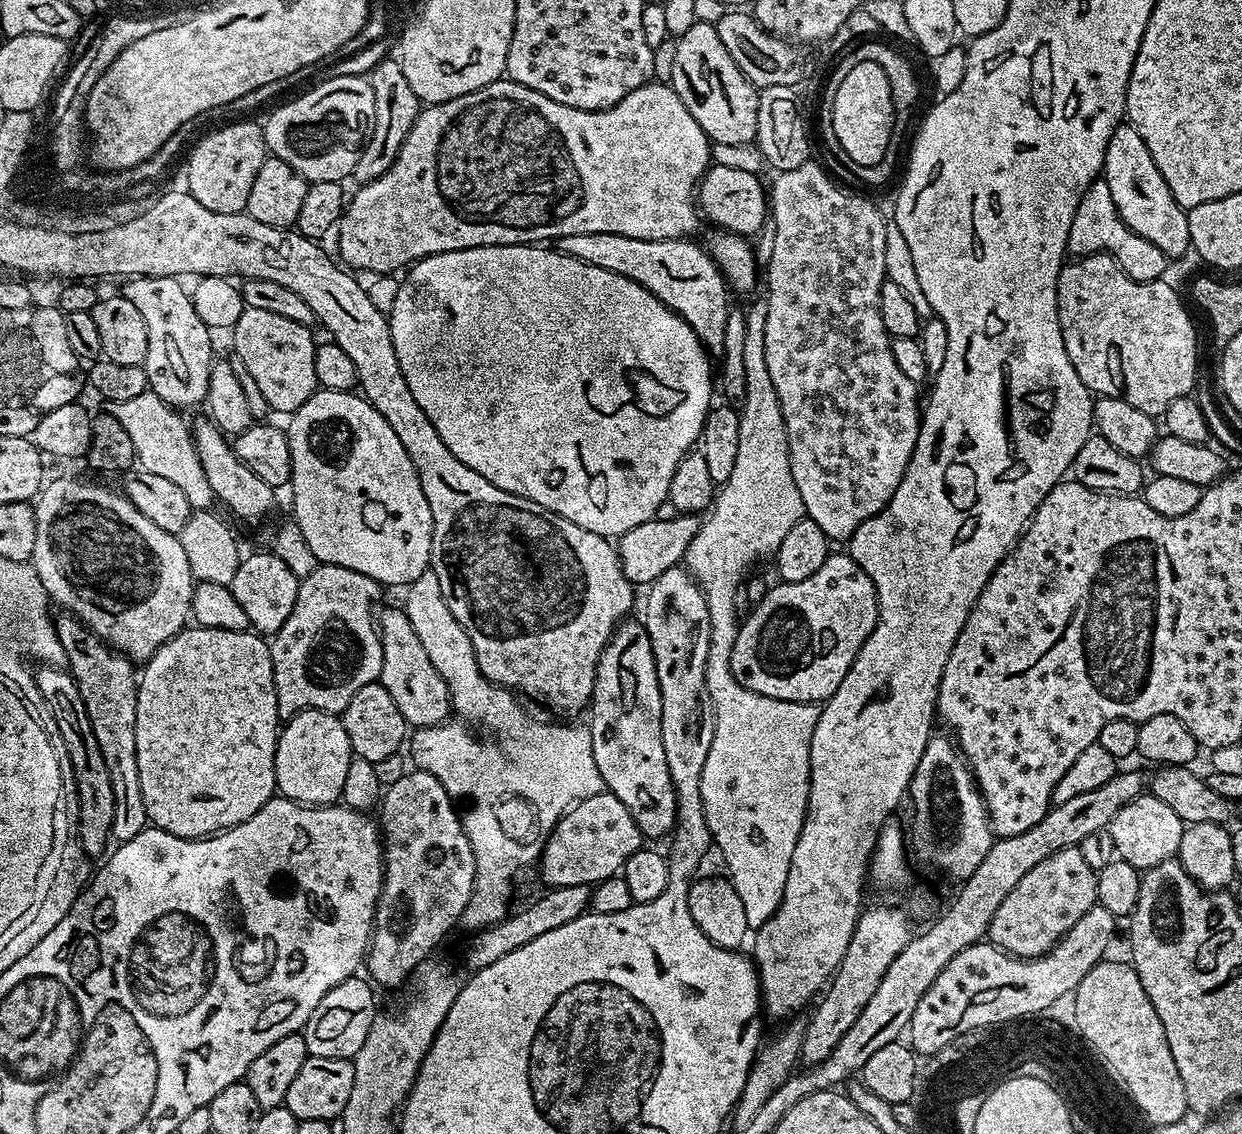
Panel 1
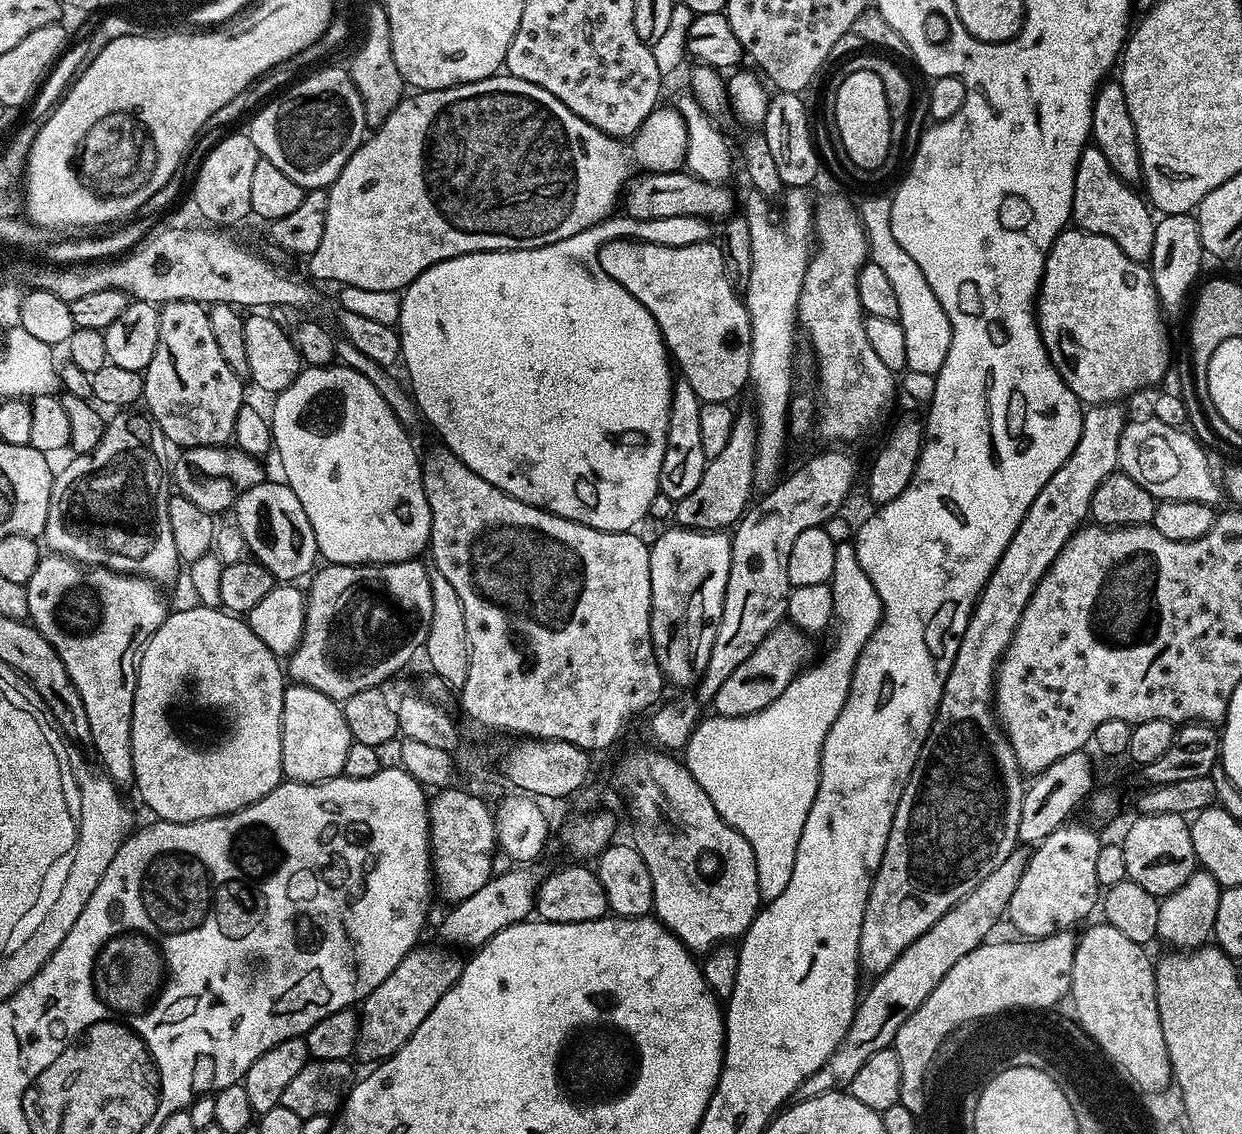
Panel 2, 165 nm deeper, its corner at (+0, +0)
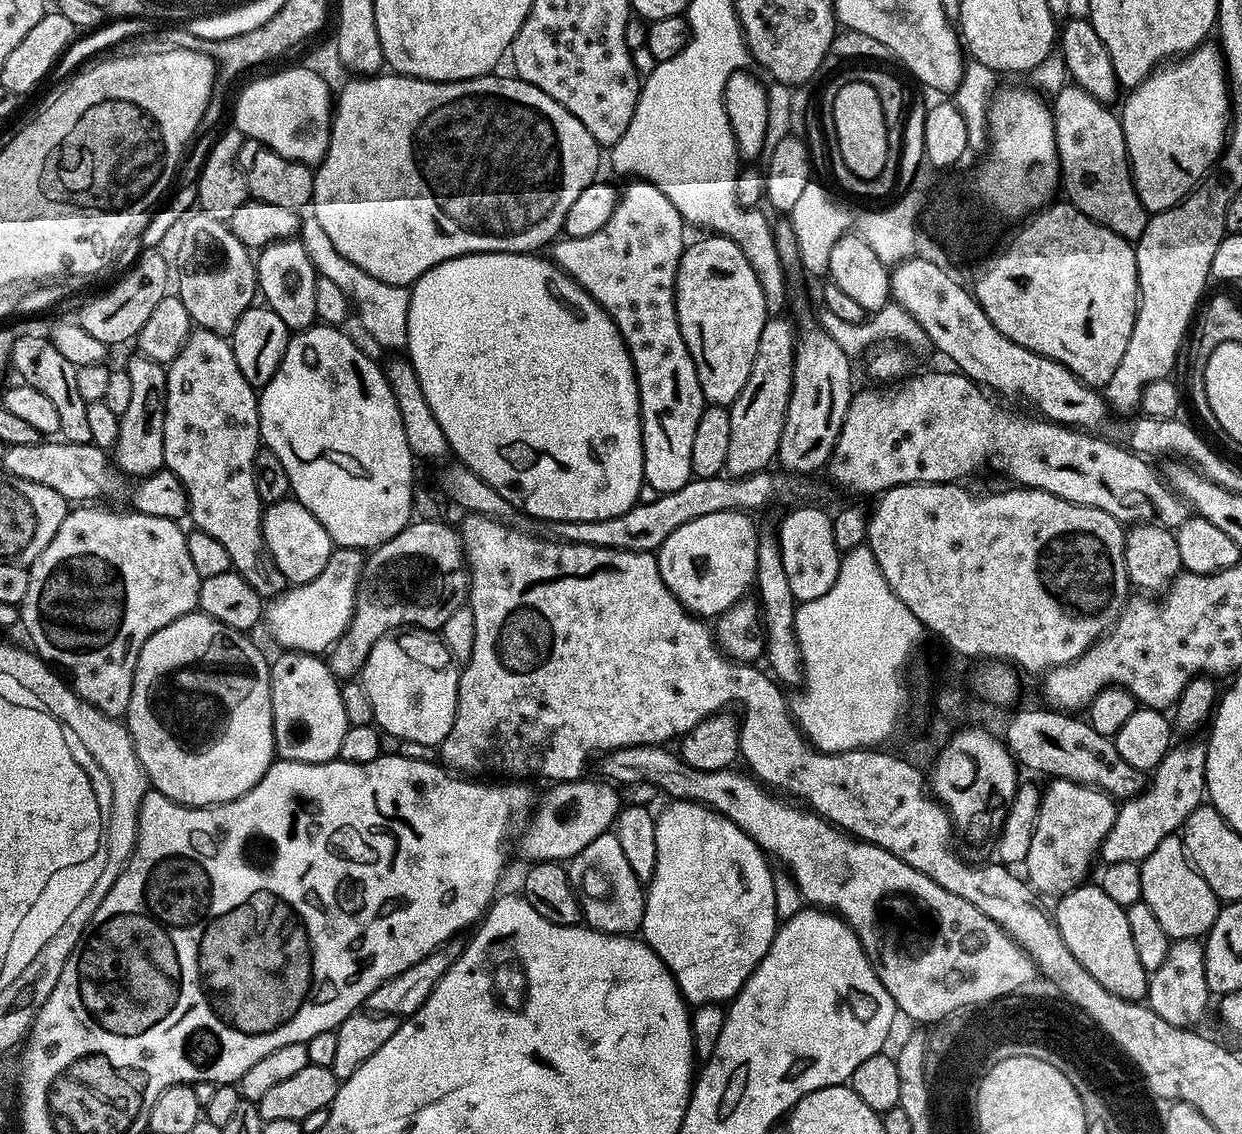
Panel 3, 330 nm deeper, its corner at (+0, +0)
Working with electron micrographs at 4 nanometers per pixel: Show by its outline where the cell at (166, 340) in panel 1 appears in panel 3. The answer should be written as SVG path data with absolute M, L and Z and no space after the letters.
M196 328L188 335L188 341L184 343L183 350L178 354L178 358L174 358L171 364L167 365L166 371L168 373L168 382L166 384L166 410L164 411L164 468L169 472L173 472L178 478L178 482L182 482L182 486L188 495L190 520L196 523L193 525L199 531L210 534L210 538L215 538L217 542L222 542L222 547L226 549L226 554L230 554L230 562L234 571L242 578L246 578L246 582L250 582L250 586L254 586L254 590L260 597L275 598L285 591L286 581L284 575L278 570L274 558L268 552L267 546L264 545L263 518L265 505L260 503L258 490L254 482L254 462L256 461L257 452L261 451L262 448L257 389L253 388L250 382L246 382L246 378L242 378L242 370L238 370L238 362L234 362L234 350L231 343L225 337L214 334L205 328Z

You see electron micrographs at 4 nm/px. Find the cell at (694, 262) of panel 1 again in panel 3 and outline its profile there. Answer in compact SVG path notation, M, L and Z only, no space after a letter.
M723 234L708 236L687 245L676 275L676 313L686 350L694 358L698 370L698 382L702 386L705 401L712 406L730 406L738 398L746 378L750 378L750 366L758 354L758 338L762 338L762 326L770 318L766 306L766 294L762 294L762 282L754 274L754 266L746 262L746 254Z

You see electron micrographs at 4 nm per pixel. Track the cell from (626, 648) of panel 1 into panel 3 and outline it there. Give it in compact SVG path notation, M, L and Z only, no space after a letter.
M672 800L661 810L660 816L655 817L656 829L654 830L654 846L658 850L658 858L654 862L654 874L647 881L644 894L644 923L642 925L642 939L645 944L656 951L658 958L676 979L676 985L689 1005L719 1004L727 1005L736 999L742 986L750 978L750 974L762 962L766 950L770 950L770 942L776 936L778 917L774 906L774 882L772 881L773 869L768 869L769 857L761 852L750 837L734 822L730 822L722 814L718 814L713 808L707 808L705 804L697 804L694 800Z

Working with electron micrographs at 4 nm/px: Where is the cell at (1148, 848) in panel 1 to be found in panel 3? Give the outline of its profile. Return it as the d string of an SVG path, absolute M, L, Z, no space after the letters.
M1179 835L1166 837L1140 864L1142 874L1142 903L1154 910L1154 918L1173 941L1207 937L1216 924L1222 907L1214 890L1206 886L1206 878L1192 867L1184 841Z

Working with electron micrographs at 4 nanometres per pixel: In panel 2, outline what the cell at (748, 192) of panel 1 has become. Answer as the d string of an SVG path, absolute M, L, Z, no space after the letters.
M687 170L675 172L649 172L635 177L622 193L622 208L625 208L636 220L676 220L679 216L701 216L704 220L723 222L733 215L736 200L724 184L715 184L715 179L705 178Z

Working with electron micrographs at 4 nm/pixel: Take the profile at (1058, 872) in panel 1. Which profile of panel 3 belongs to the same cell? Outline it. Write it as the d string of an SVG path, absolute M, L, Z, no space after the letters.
M1049 779L1043 789L1040 809L1030 838L1030 854L1022 865L1026 879L1037 893L1059 898L1079 888L1089 879L1092 859L1097 859L1100 844L1114 826L1118 804L1096 787L1064 779Z

